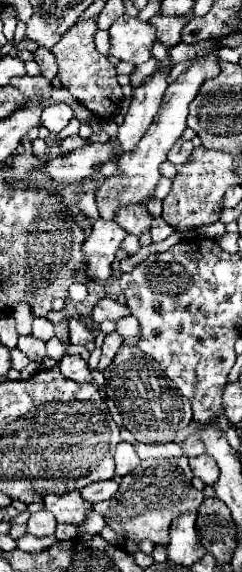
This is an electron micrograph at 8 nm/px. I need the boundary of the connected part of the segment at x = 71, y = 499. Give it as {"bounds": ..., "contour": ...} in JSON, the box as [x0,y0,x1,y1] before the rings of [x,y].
{"bounds":[43,491,91,525],"contour":[[[71,491],[65,495],[45,495],[43,505],[47,511],[51,511],[57,519],[57,523],[73,523],[79,525],[87,509],[91,509],[91,503],[85,503],[79,495],[79,491]]]}

